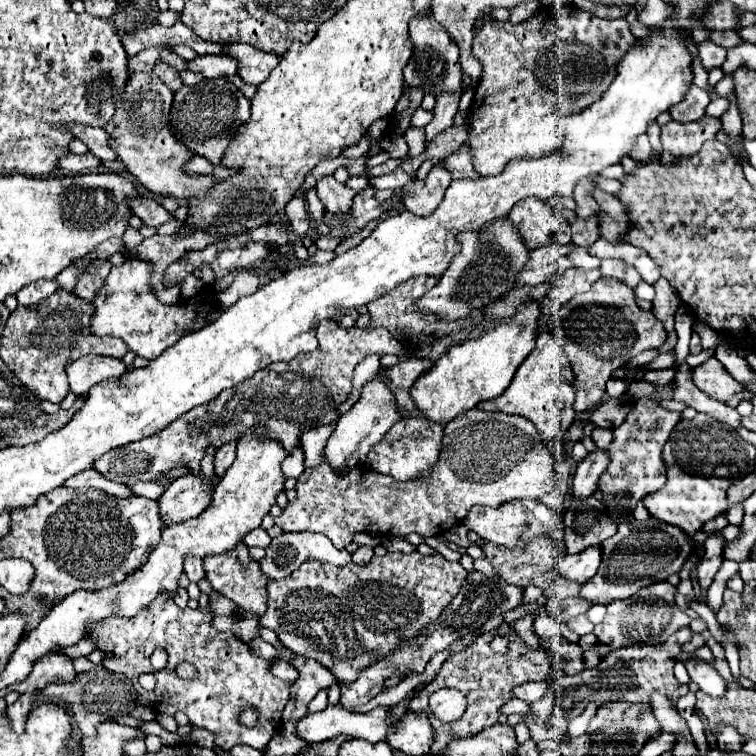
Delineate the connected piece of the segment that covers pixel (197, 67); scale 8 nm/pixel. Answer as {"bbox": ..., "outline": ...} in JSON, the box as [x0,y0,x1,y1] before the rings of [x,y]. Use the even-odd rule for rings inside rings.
{"bbox":[187,56,237,78],"outline":[[[197,56],[195,60],[187,62],[187,70],[201,72],[207,78],[219,78],[219,76],[233,76],[237,74],[237,62],[229,56]]]}

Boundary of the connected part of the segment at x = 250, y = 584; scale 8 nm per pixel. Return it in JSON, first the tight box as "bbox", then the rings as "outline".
{"bbox":[203,542,269,618],"outline":[[[239,542],[239,548],[235,548],[235,552],[225,552],[221,556],[207,556],[203,558],[203,568],[207,574],[207,580],[211,582],[213,590],[223,594],[225,598],[229,598],[231,602],[235,602],[241,608],[249,608],[253,612],[257,612],[257,616],[261,618],[267,610],[267,582],[269,578],[261,572],[259,564],[249,556],[247,546],[243,542]]]}

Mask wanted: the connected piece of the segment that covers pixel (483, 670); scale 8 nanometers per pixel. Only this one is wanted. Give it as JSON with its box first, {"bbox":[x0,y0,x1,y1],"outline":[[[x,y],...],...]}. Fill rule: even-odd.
{"bbox":[411,624,553,754],"outline":[[[501,624],[499,628],[491,632],[483,632],[475,644],[471,644],[467,650],[449,656],[449,660],[441,666],[439,674],[431,684],[427,684],[413,700],[411,700],[411,710],[413,712],[425,712],[429,716],[429,722],[433,724],[435,730],[435,742],[431,744],[431,754],[439,754],[451,740],[455,738],[465,738],[465,736],[475,736],[481,730],[493,726],[499,718],[499,708],[511,700],[511,690],[523,682],[539,682],[547,680],[553,674],[553,666],[549,656],[539,648],[535,652],[527,650],[527,646],[521,642],[521,638],[509,628],[509,624]],[[493,636],[507,636],[509,638],[509,650],[507,654],[497,654],[491,650],[491,640]],[[439,688],[457,688],[467,696],[467,710],[465,714],[455,720],[455,722],[439,722],[435,714],[429,708],[429,696],[439,690]]]}

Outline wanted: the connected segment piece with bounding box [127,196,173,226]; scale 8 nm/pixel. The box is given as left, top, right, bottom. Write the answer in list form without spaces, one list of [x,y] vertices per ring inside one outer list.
[[[141,196],[141,198],[131,198],[127,200],[127,204],[131,204],[131,212],[137,214],[145,224],[149,226],[159,226],[167,220],[171,220],[173,216],[167,214],[161,204],[153,198],[147,198],[147,196]]]

